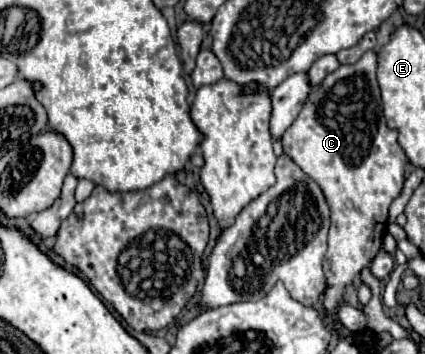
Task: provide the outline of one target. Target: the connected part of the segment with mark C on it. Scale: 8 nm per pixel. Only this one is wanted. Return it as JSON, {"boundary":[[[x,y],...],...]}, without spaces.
{"boundary":[[[366,51],[358,63],[340,65],[318,87],[312,87],[300,115],[282,135],[284,153],[322,187],[332,211],[328,251],[324,255],[328,285],[322,305],[326,315],[338,313],[344,303],[344,289],[380,251],[386,235],[388,207],[404,185],[404,165],[408,159],[396,141],[398,131],[386,125],[376,69],[376,51]]]}

